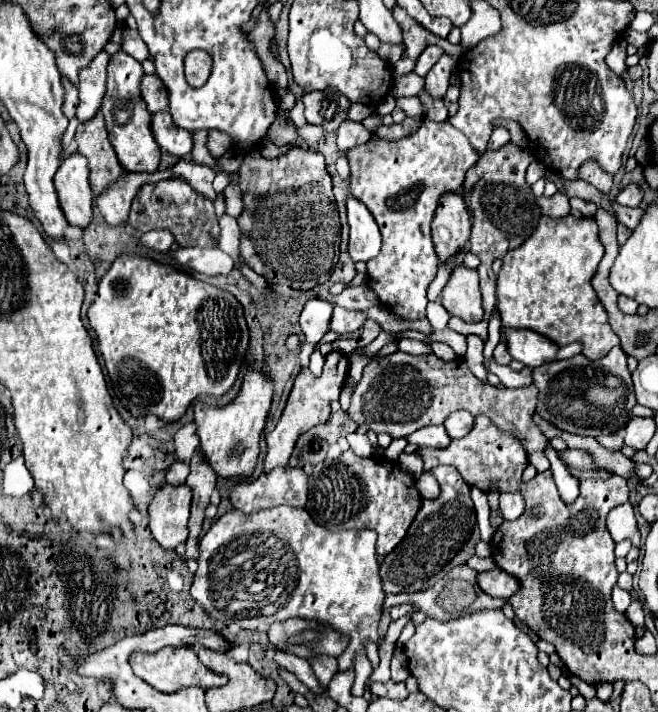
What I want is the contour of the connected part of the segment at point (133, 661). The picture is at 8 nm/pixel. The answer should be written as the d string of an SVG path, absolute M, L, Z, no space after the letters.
M163 647L157 653L135 651L129 657L129 665L137 677L147 681L151 687L155 687L161 693L175 693L175 691L181 691L191 685L201 687L201 689L211 689L211 687L223 687L223 683L227 683L227 679L215 675L213 671L207 671L207 667L203 667L203 663L199 663L199 659L191 651L191 647L177 647L177 649Z

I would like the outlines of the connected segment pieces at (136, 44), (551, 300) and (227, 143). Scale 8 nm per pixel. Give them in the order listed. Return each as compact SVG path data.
M119 23L117 27L121 29L121 39L123 39L121 47L123 47L123 51L129 53L131 57L135 57L137 61L147 59L147 55L149 55L149 53L147 53L147 45L145 45L143 39L139 37L139 33L133 31L133 29L129 29L125 23Z
M543 215L535 233L521 247L507 251L507 255L503 257L503 267L497 275L497 309L503 325L511 329L533 329L555 341L559 347L573 341L581 341L583 343L581 353L585 357L593 361L605 357L611 347L619 345L619 337L613 333L607 321L607 313L599 297L595 295L595 289L591 287L591 279L597 271L603 253L605 249L599 241L595 219L589 217L575 219L571 215L553 219Z
M209 131L209 135L207 135L207 149L209 149L209 153L215 157L215 159L219 159L227 149L231 147L231 139L227 139L223 133L219 133L219 131Z

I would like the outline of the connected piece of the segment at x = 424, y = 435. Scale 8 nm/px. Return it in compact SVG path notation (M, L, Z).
M435 425L435 427L423 427L415 433L411 433L407 437L409 443L413 445L419 445L419 447L447 447L447 443L451 441L449 435L445 433L445 427L443 425Z

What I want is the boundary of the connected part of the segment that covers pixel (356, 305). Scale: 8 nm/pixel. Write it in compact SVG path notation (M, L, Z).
M359 285L359 287L345 287L343 293L333 295L331 297L333 303L353 309L353 311L367 311L369 307L377 305L379 299L375 299L375 293L367 287L367 285Z

